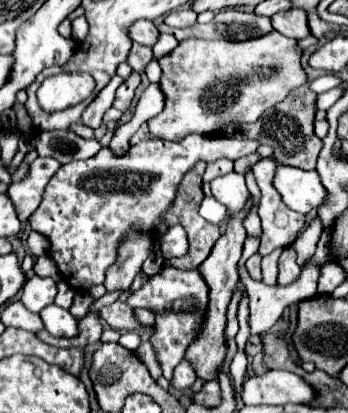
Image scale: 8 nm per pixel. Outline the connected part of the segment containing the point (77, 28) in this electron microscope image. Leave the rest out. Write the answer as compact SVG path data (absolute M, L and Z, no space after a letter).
M80 16L80 18L72 20L72 38L76 42L82 42L86 38L86 34L88 34L88 22L86 22L86 18Z

